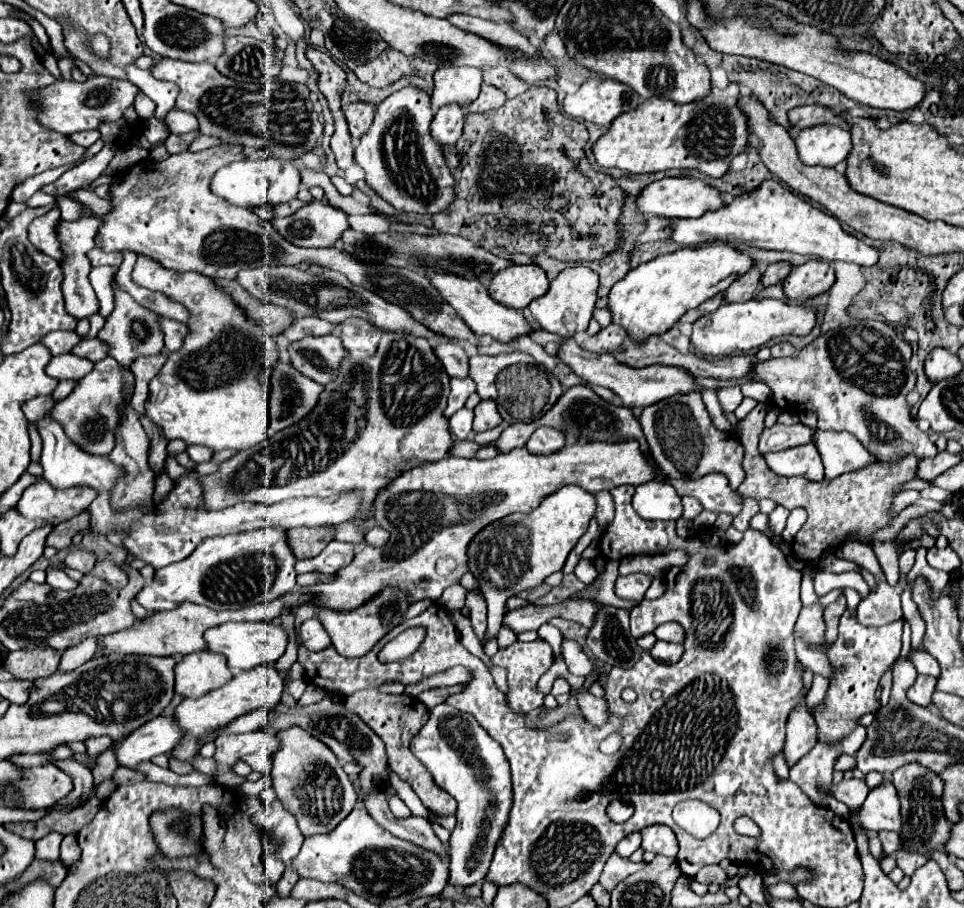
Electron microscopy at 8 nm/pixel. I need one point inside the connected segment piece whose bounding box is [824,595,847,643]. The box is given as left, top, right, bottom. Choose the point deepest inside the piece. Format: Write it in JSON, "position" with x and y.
{"position":[832,613]}

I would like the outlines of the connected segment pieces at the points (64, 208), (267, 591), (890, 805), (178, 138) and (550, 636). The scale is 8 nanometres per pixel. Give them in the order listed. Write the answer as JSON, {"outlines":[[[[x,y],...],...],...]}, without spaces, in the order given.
{"outlines":[[[[56,196],[56,203],[60,203],[60,211],[62,211],[62,219],[64,221],[78,221],[84,217],[98,217],[88,205],[82,205],[78,201],[70,201],[66,196]]],[[[266,527],[238,535],[212,537],[200,543],[188,559],[158,569],[154,581],[136,595],[136,601],[148,613],[176,609],[184,601],[202,601],[202,605],[210,609],[240,609],[266,603],[296,587],[294,563],[296,557],[282,529]]],[[[882,781],[870,789],[864,805],[856,811],[848,811],[848,821],[856,821],[870,831],[900,831],[900,801],[892,781]]],[[[184,133],[184,135],[170,135],[164,143],[164,147],[168,149],[168,153],[180,153],[180,151],[186,151],[190,147],[190,143],[194,141],[198,133]]],[[[546,623],[546,625],[542,625],[538,629],[538,635],[540,635],[540,639],[544,639],[544,641],[548,641],[552,645],[556,657],[562,655],[562,639],[564,637],[562,637],[562,631],[558,627],[554,627],[552,623]]]]}

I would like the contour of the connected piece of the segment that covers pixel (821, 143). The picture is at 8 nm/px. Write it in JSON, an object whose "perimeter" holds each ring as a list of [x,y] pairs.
{"perimeter":[[[836,125],[810,127],[798,133],[796,149],[804,165],[834,167],[846,159],[852,149],[850,133]]]}

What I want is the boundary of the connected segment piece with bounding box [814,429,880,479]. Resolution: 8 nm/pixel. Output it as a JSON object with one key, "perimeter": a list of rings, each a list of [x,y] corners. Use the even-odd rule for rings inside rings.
{"perimeter":[[[816,431],[814,445],[818,447],[822,461],[824,461],[824,471],[826,479],[834,479],[842,473],[858,471],[860,467],[868,467],[868,463],[880,463],[864,445],[848,435],[846,431]]]}

